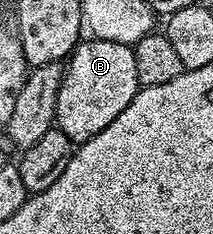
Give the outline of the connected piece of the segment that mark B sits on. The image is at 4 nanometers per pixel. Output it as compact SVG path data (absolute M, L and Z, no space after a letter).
M81 40L72 50L62 69L56 96L55 128L61 129L73 143L89 141L98 131L110 127L134 99L142 87L138 83L138 67L134 67L134 48L122 43Z

